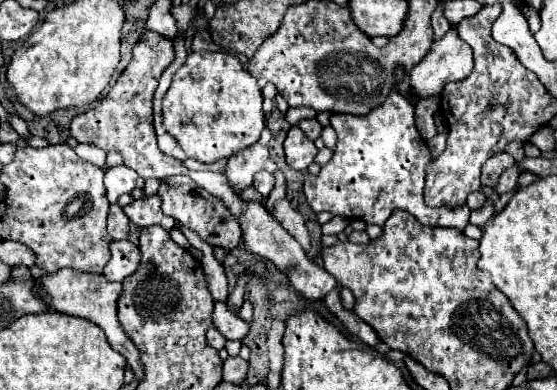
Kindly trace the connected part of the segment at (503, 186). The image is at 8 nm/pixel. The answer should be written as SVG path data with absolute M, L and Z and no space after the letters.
M518 165L506 169L500 179L498 179L498 185L496 185L496 191L498 193L508 193L508 191L516 191L518 189L518 177L522 175L522 169L518 169Z

